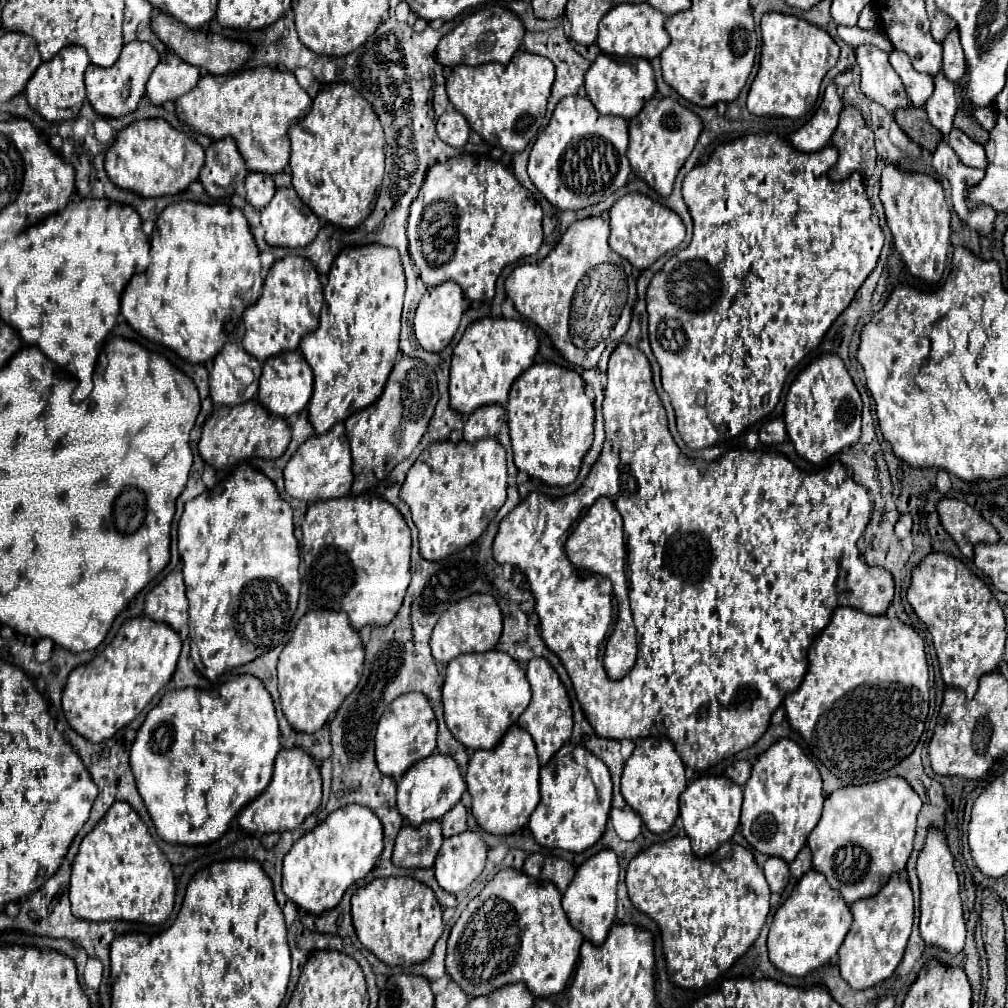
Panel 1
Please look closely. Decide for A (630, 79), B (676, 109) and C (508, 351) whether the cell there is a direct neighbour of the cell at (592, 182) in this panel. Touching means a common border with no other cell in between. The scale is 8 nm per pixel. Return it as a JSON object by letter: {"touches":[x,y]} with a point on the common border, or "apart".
{"A":{"touches":[604,114]},"B":{"touches":[627,147]},"C":"apart"}

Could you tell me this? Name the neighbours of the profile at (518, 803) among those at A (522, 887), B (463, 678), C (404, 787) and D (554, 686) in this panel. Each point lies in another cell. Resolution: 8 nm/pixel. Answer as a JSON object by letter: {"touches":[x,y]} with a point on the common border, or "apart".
{"A":"apart","B":{"touches":[497,741]},"C":{"touches":[465,781]},"D":{"touches":[533,742]}}

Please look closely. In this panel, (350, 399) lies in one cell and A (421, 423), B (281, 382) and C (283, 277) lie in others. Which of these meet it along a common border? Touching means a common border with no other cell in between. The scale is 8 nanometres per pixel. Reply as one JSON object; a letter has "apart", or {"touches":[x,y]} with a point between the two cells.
{"A":{"touches":[379,395]},"B":{"touches":[312,375]},"C":{"touches":[318,319]}}

